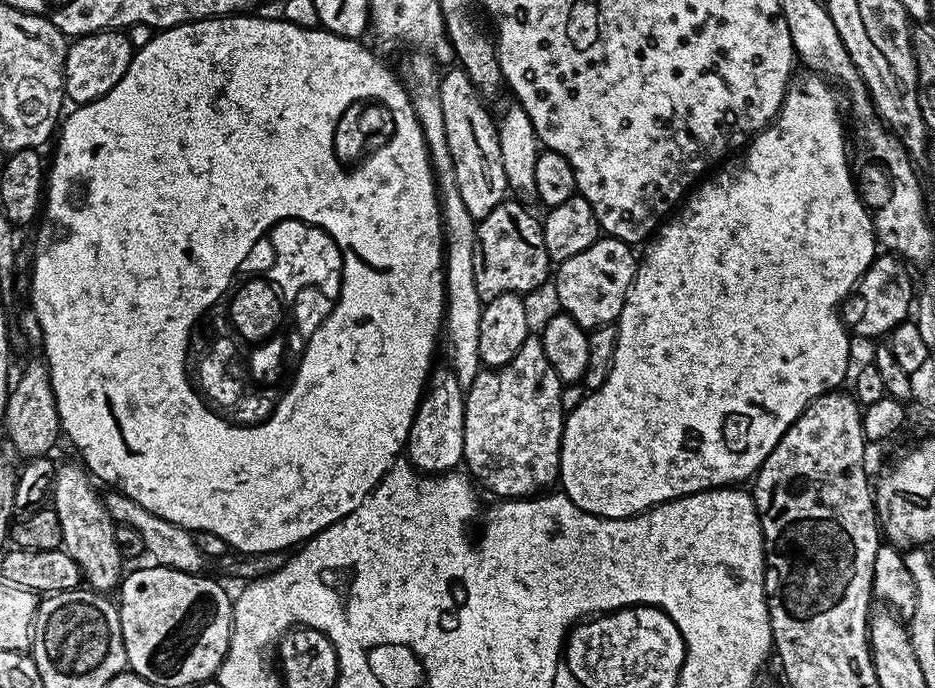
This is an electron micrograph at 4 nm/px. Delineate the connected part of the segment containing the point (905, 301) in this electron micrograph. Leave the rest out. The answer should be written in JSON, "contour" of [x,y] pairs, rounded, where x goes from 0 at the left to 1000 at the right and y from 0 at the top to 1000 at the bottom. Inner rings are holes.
{"contour":[[[941,369],[920,400],[920,411],[901,443],[901,464],[910,487],[949,490],[963,469],[972,464],[978,448],[978,422],[972,385],[957,369]]]}

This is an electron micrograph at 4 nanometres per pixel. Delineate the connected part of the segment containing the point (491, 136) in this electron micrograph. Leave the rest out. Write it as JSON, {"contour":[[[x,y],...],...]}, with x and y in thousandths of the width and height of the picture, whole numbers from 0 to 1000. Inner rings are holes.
{"contour":[[[483,96],[476,110],[474,106],[470,112],[470,119],[473,172],[477,172],[477,208],[481,211],[481,230],[486,230],[490,276],[494,281],[494,294],[498,298],[498,305],[503,305],[505,315],[512,323],[520,317],[520,311],[524,311],[524,305],[528,305],[528,299],[536,297],[545,279],[541,265],[541,247],[535,228],[535,202],[530,199],[530,174],[518,158],[519,147],[492,97]]]}

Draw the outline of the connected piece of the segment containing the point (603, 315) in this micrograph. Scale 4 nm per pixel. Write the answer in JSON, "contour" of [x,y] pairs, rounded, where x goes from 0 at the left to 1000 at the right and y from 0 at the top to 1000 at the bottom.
{"contour":[[[643,346],[634,352],[622,369],[614,369],[614,375],[605,375],[598,379],[596,392],[593,395],[593,413],[595,407],[595,436],[599,440],[598,446],[607,459],[614,462],[626,480],[642,477],[645,471],[652,471],[662,467],[663,452],[670,439],[670,427],[676,414],[676,406],[680,403],[680,387],[682,372],[677,356],[656,349],[653,346]]]}

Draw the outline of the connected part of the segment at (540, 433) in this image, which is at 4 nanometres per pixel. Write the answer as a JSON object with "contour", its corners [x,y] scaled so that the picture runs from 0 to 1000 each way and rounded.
{"contour":[[[567,485],[563,491],[558,509],[554,509],[554,515],[550,515],[550,520],[545,526],[541,526],[541,532],[513,538],[513,542],[506,549],[505,560],[499,560],[496,578],[496,603],[494,606],[496,618],[496,660],[494,669],[495,673],[501,673],[502,683],[499,682],[499,685],[506,699],[512,701],[514,698],[528,719],[535,721],[530,724],[565,724],[570,718],[581,717],[585,711],[582,709],[585,703],[594,705],[596,702],[599,689],[599,644],[603,629],[603,608],[605,603],[603,581],[599,577],[599,564],[601,565],[601,554],[597,549],[597,544],[593,544],[593,532],[588,532],[588,526],[584,526],[584,509],[580,509],[580,497],[576,487],[573,485]]]}

